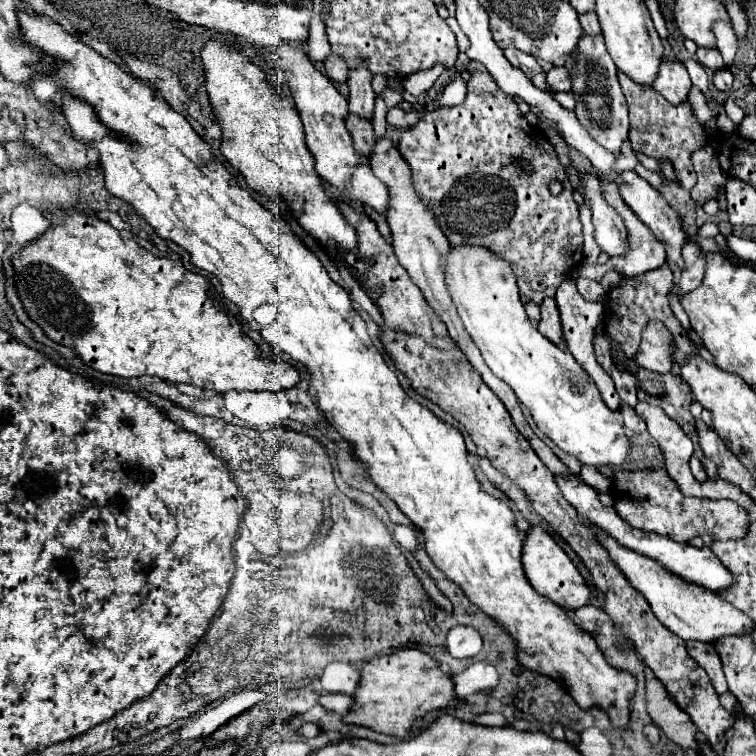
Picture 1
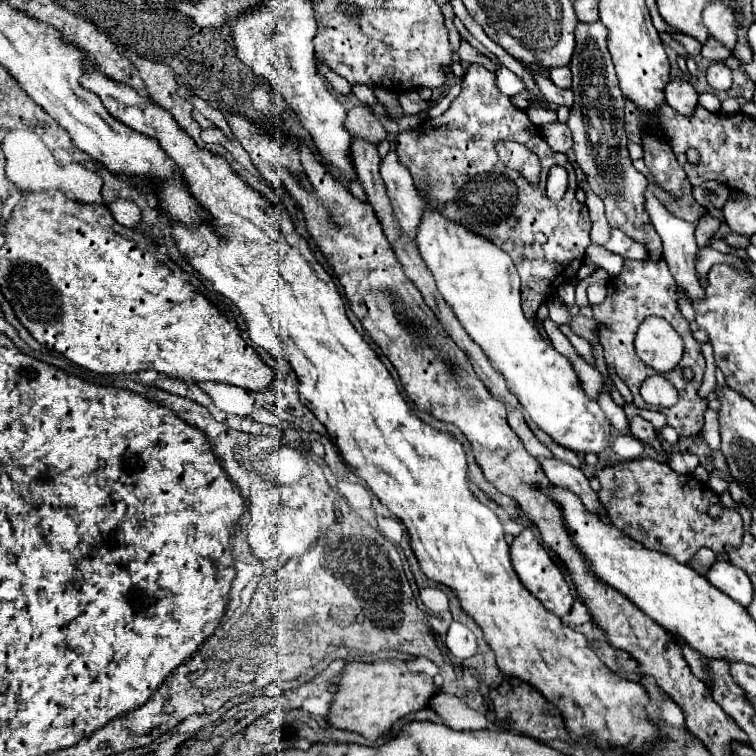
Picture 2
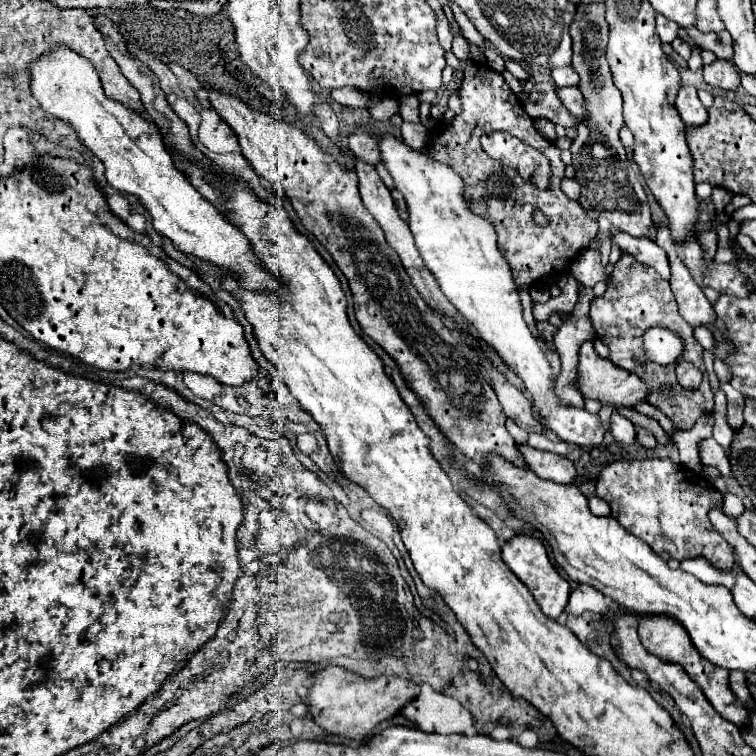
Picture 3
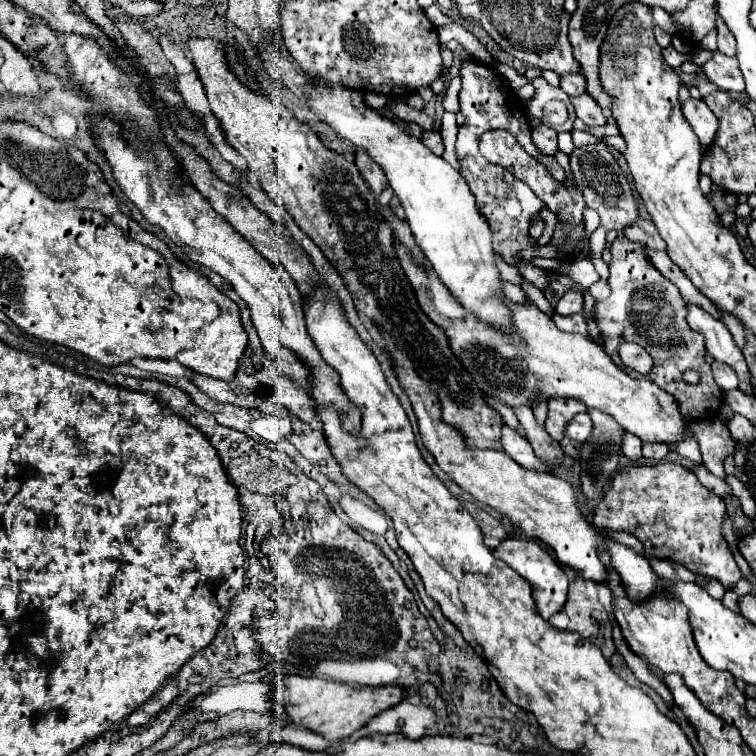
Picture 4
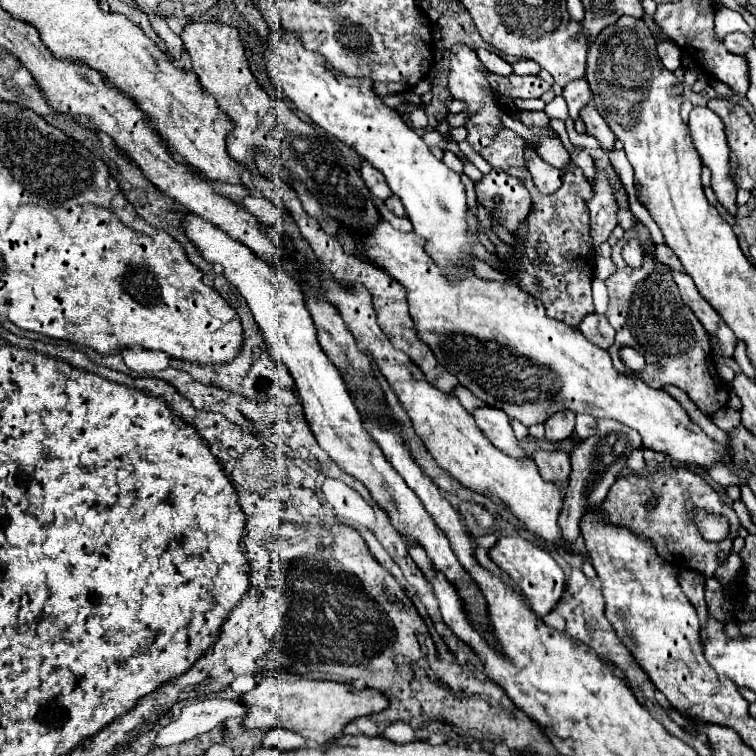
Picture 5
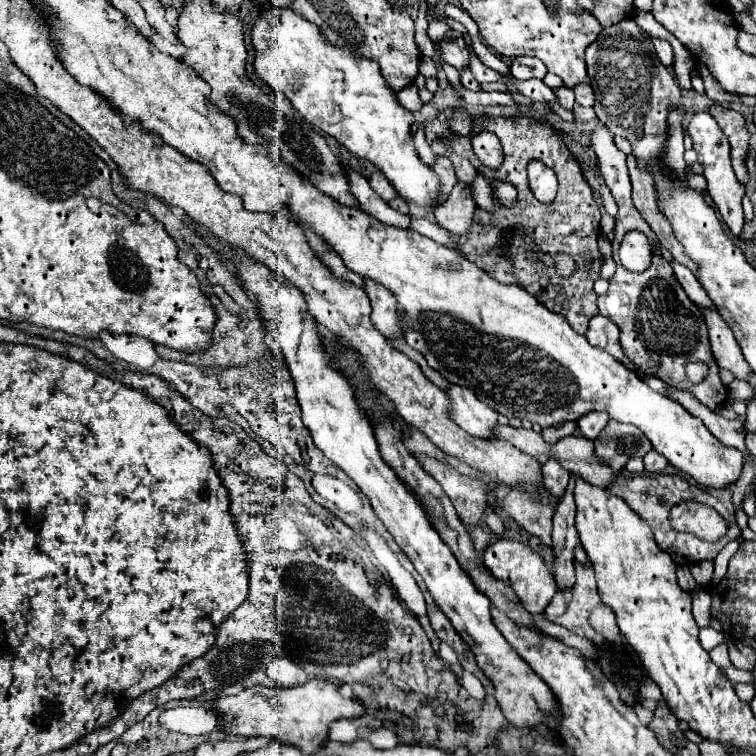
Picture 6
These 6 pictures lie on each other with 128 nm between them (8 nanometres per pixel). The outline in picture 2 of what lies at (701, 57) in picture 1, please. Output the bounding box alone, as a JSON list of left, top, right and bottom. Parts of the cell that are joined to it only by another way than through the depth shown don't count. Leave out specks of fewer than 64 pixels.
[702,36,730,62]

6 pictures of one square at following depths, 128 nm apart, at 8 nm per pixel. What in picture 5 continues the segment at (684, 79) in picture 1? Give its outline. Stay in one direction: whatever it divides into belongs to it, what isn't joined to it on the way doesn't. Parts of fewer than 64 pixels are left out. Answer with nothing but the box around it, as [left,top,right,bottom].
[688,106,736,212]

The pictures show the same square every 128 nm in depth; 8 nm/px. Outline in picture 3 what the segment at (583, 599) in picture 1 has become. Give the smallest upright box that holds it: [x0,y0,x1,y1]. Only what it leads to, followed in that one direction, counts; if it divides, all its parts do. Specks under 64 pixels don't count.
[502,534,570,618]

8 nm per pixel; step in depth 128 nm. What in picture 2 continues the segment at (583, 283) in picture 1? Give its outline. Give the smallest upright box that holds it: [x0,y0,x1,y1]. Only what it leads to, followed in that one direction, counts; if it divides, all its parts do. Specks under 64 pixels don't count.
[588,284,606,304]

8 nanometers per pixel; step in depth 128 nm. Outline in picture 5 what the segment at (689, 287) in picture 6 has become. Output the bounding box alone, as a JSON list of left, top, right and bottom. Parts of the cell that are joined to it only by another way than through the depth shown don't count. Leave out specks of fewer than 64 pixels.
[654,244,684,272]

